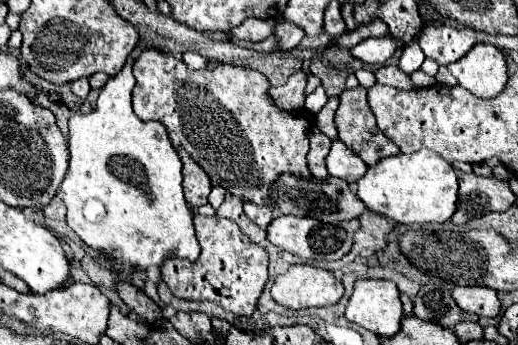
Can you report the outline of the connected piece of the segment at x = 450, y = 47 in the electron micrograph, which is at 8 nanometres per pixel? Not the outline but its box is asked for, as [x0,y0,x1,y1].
[419,24,485,65]

